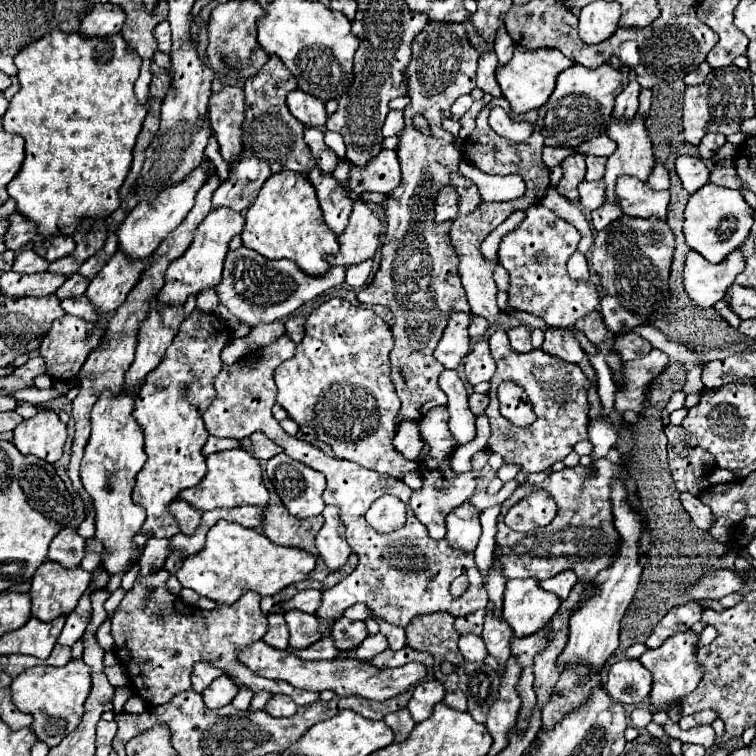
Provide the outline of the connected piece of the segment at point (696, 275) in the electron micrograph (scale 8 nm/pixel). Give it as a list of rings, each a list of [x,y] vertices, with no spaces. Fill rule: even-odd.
[[[739,249],[731,253],[731,257],[723,261],[723,265],[709,265],[707,261],[703,261],[703,257],[699,257],[699,253],[689,251],[685,255],[683,269],[685,293],[699,307],[713,307],[713,303],[723,299],[727,285],[731,285],[743,269],[745,261]]]

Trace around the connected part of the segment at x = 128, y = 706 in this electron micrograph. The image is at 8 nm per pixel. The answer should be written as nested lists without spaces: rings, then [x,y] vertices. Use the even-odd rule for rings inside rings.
[[[131,695],[125,703],[125,713],[143,713],[147,707],[145,707],[145,701],[141,697],[135,697]]]

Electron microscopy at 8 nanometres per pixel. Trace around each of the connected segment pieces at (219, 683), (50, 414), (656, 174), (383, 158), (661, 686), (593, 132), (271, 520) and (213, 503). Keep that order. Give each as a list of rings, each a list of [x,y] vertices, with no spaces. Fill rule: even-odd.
[[[223,675],[223,677],[215,679],[201,695],[209,709],[219,709],[219,707],[225,707],[227,703],[231,703],[231,699],[237,695],[237,685],[227,675]]]
[[[51,409],[39,411],[35,417],[23,421],[13,429],[13,443],[23,455],[35,455],[47,463],[55,463],[67,439],[67,427]]]
[[[657,163],[647,183],[649,183],[651,191],[665,191],[665,189],[669,189],[669,173],[667,173],[667,169],[661,163]]]
[[[383,149],[379,157],[369,161],[365,169],[355,169],[351,165],[349,187],[353,193],[361,195],[363,191],[391,193],[401,183],[401,163],[393,149]]]
[[[693,631],[687,633],[677,633],[675,637],[669,637],[661,647],[649,649],[647,653],[641,655],[641,663],[651,667],[653,673],[653,689],[649,693],[649,703],[655,709],[669,709],[673,703],[681,701],[685,695],[689,695],[697,683],[703,677],[703,669],[695,661],[695,645],[697,645],[697,635]]]
[[[575,63],[569,69],[561,71],[553,95],[539,109],[537,123],[545,137],[545,145],[575,149],[583,141],[589,141],[591,137],[599,137],[601,133],[605,133],[611,121],[615,97],[623,87],[627,87],[629,81],[627,77],[629,77],[629,69],[625,65],[615,69],[611,63],[603,63],[597,69],[589,69],[585,65]]]
[[[267,505],[265,513],[263,533],[267,539],[271,539],[275,545],[303,549],[315,555],[315,533],[323,523],[319,515],[311,519],[295,519],[285,505]]]
[[[231,449],[207,457],[205,477],[195,487],[183,489],[177,499],[189,503],[197,511],[209,511],[217,507],[241,507],[241,505],[265,507],[269,503],[269,491],[263,483],[259,461],[251,457],[245,449]]]

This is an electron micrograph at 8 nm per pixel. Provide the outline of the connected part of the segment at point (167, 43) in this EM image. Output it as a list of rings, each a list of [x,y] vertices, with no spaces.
[[[167,21],[159,23],[159,25],[153,29],[153,35],[155,35],[157,43],[159,43],[159,51],[171,53],[171,27],[169,27],[169,23],[167,23]]]

